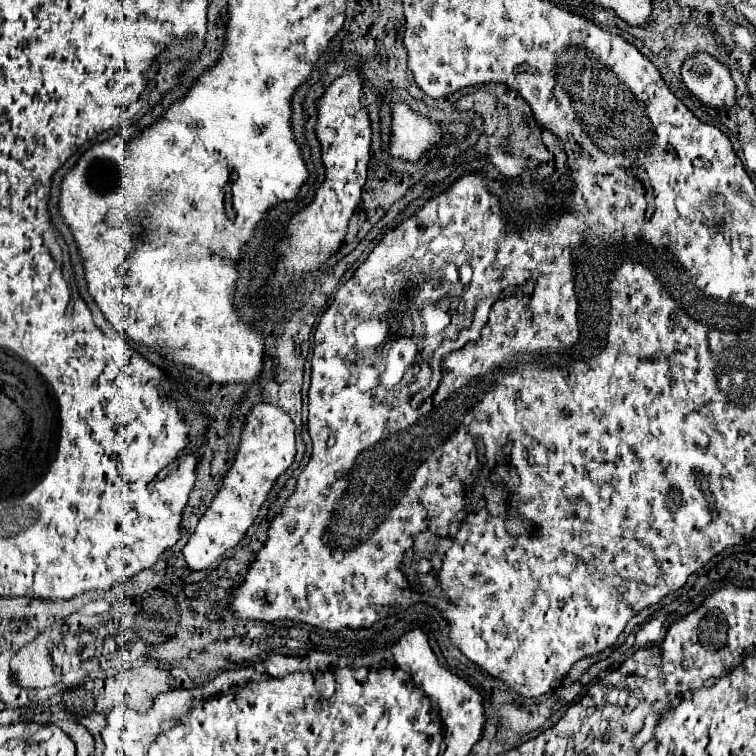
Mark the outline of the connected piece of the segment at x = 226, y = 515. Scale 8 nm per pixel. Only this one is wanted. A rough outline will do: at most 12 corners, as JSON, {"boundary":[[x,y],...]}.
{"boundary":[[257,403],[237,461],[183,547],[201,571],[253,525],[291,467],[289,415]]}

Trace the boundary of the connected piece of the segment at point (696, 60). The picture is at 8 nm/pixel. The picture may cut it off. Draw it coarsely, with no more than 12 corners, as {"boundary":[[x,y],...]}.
{"boundary":[[707,53],[681,65],[685,87],[711,109],[737,105],[727,65]]}

